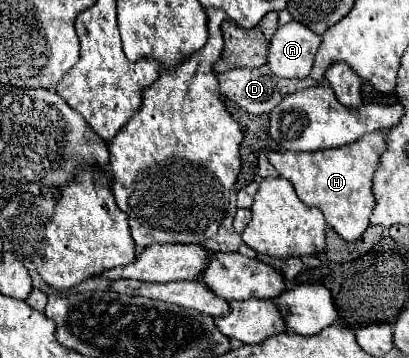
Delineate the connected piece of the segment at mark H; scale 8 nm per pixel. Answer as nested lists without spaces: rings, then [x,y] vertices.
[[[380,129],[366,133],[356,143],[344,147],[312,153],[270,151],[268,159],[280,173],[280,177],[288,179],[294,185],[300,201],[304,201],[310,207],[318,207],[324,213],[326,223],[344,241],[356,241],[366,231],[368,219],[376,205],[376,199],[372,195],[372,177],[384,151],[386,151],[386,137],[384,129]]]

